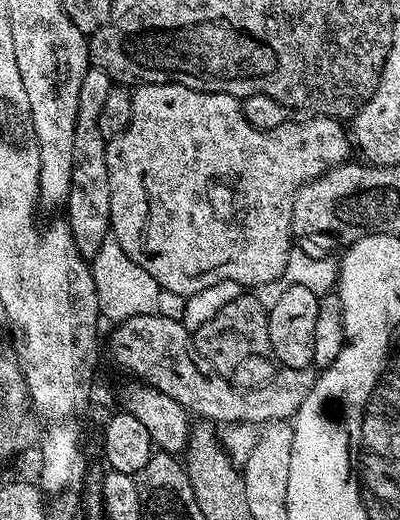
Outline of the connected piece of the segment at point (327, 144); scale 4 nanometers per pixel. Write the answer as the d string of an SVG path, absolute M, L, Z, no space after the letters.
M142 83L133 91L133 112L131 121L123 133L119 133L114 139L108 140L105 145L107 153L107 177L111 189L111 209L109 210L109 226L112 238L118 245L151 277L157 282L158 288L171 293L179 293L183 296L199 293L217 282L231 281L245 289L256 289L263 283L275 281L283 273L291 244L294 242L293 233L293 196L297 191L306 186L310 181L325 175L333 167L346 162L350 158L351 135L346 124L340 119L329 119L326 115L309 117L306 123L278 122L269 130L255 129L247 121L242 100L234 95L224 93L207 93L187 89L178 83Z

